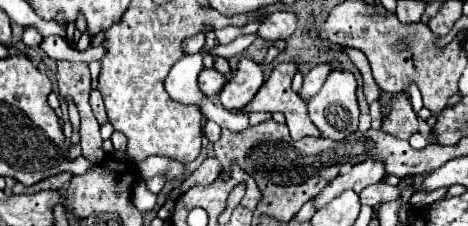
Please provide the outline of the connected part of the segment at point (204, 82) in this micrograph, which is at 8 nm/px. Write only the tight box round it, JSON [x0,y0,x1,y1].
[198,69,228,97]

